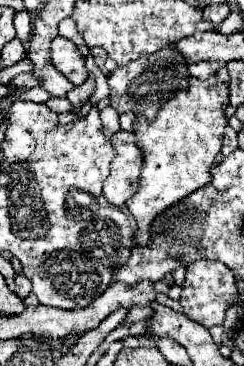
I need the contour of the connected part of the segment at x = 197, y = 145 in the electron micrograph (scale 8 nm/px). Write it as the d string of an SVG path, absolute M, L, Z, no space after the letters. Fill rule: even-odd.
M191 77L189 87L185 91L179 91L167 105L163 105L155 121L149 123L143 117L137 117L135 137L143 153L143 167L139 177L139 189L127 201L127 209L139 225L139 231L133 239L133 249L145 247L151 241L151 223L159 213L211 181L209 171L217 155L221 153L223 131L227 127L227 105L227 85L219 83L215 77L209 77L207 81Z

